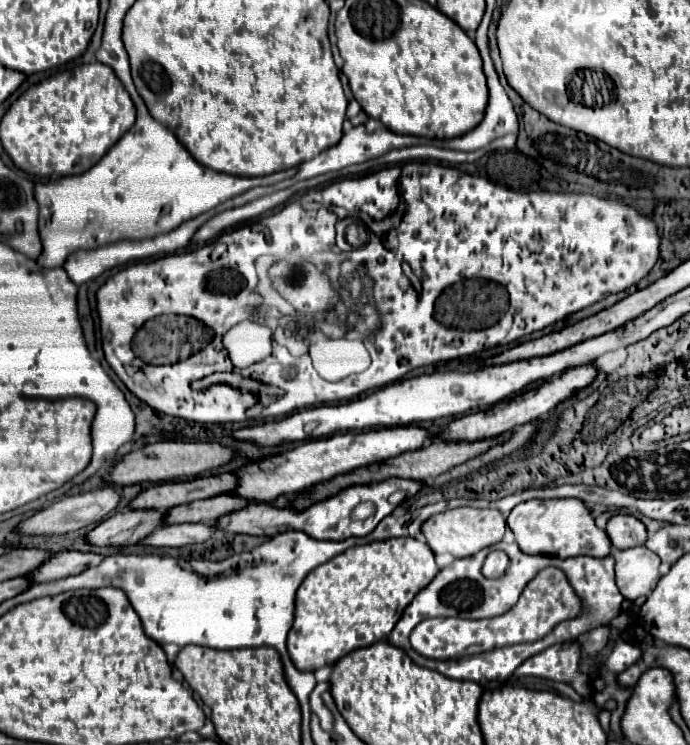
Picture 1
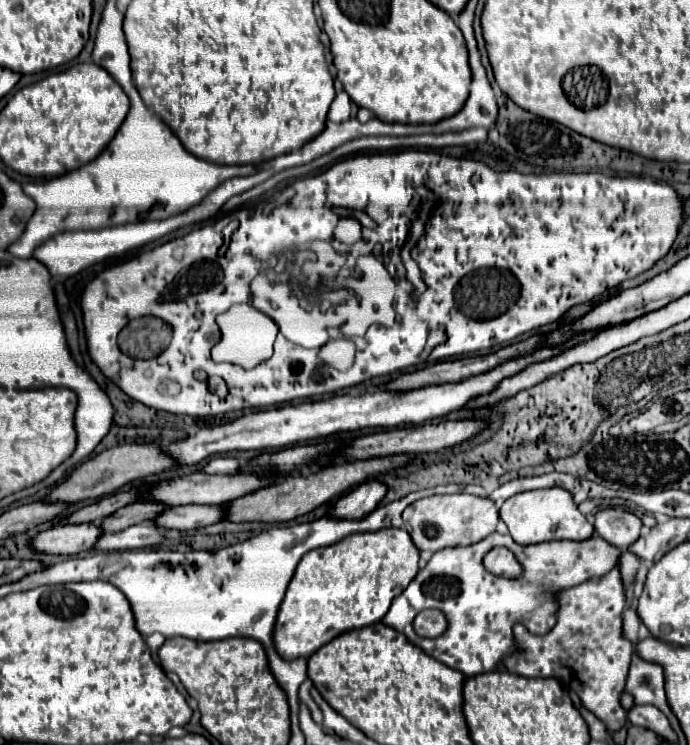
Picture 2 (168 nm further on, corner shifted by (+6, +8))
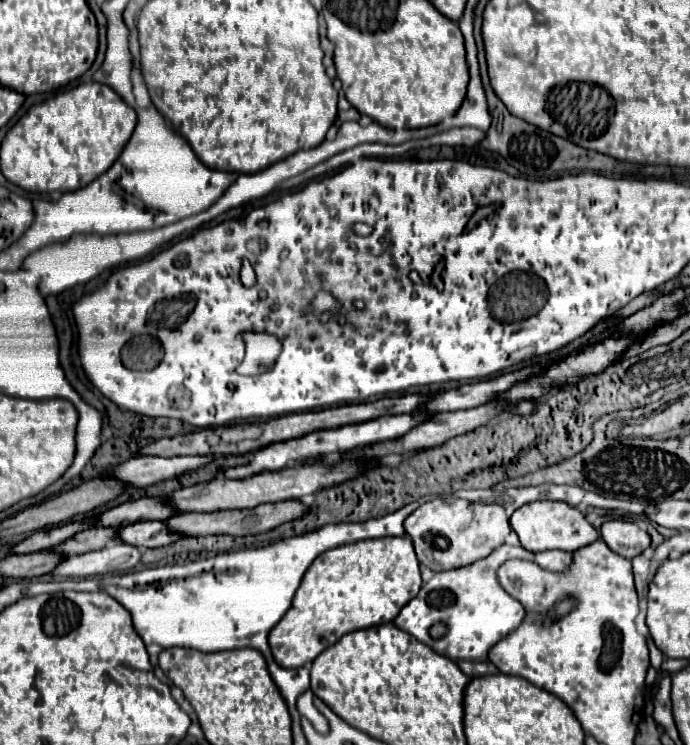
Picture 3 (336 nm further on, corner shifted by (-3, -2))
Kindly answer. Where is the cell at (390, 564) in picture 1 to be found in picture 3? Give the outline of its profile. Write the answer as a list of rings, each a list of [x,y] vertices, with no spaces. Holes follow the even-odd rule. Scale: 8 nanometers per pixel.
[[[382,537],[382,539],[366,539],[366,541],[356,541],[352,545],[342,545],[336,549],[326,551],[308,567],[304,581],[300,583],[292,607],[288,613],[272,627],[268,633],[268,643],[274,655],[274,661],[280,667],[304,667],[310,665],[326,647],[334,645],[340,641],[342,635],[362,629],[362,627],[372,627],[372,625],[382,625],[390,623],[400,609],[418,595],[422,585],[420,579],[420,565],[414,555],[412,541],[408,537]]]

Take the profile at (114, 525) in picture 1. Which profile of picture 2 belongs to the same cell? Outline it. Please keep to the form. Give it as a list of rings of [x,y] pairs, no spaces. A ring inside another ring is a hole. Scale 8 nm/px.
[[[59,525],[39,533],[33,539],[33,547],[53,555],[77,555],[95,549],[103,535],[101,525]]]

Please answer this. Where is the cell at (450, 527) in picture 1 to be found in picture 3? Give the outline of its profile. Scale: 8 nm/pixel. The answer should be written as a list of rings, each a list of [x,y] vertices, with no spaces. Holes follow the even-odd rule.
[[[438,497],[424,505],[420,505],[414,513],[410,513],[404,521],[404,529],[410,535],[416,557],[422,563],[422,580],[428,582],[433,571],[448,571],[472,565],[484,557],[488,557],[494,549],[498,549],[506,535],[512,531],[508,523],[508,515],[500,505],[484,505],[472,503],[456,497]]]

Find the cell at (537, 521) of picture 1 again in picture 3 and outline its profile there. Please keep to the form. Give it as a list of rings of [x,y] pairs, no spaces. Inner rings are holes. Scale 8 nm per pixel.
[[[534,501],[520,509],[516,509],[510,517],[510,525],[520,537],[520,543],[528,551],[578,551],[586,543],[592,543],[598,537],[598,531],[586,521],[584,513],[572,509],[568,503],[562,501]]]

